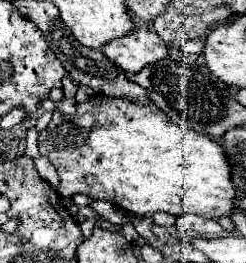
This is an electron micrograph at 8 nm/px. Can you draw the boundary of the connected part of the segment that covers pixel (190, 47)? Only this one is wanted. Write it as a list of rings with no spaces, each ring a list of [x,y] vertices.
[[[203,36],[203,38],[199,40],[191,40],[187,42],[182,42],[180,44],[180,49],[184,53],[192,53],[192,54],[200,55],[203,52],[203,49],[205,46],[205,40],[206,40],[206,37]]]

